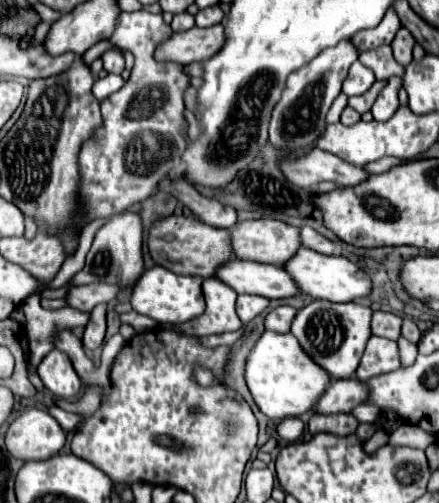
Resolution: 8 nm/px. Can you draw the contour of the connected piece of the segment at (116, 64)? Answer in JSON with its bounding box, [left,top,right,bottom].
[102,48,124,74]

